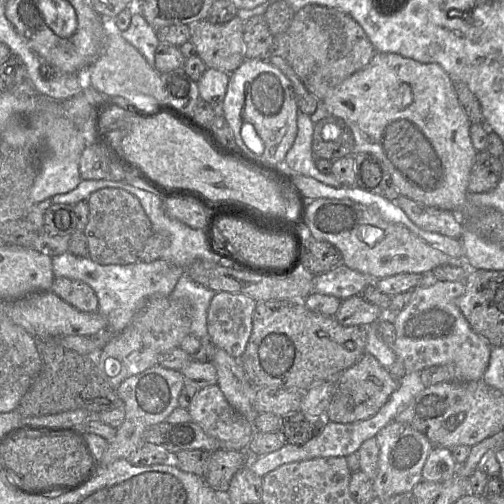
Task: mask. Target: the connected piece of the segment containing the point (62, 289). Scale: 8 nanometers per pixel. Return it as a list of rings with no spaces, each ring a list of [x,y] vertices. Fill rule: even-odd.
[[[57,277],[50,291],[79,311],[87,313],[98,311],[95,292],[80,280]]]

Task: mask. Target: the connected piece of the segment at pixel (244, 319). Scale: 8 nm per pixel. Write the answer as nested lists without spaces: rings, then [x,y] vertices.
[[[217,292],[210,302],[207,314],[210,342],[240,359],[251,335],[257,303],[246,295]]]

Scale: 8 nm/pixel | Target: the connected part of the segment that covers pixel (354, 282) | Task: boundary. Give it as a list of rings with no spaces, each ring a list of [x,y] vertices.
[[[342,264],[329,272],[312,277],[312,286],[313,292],[334,296],[343,301],[360,295],[369,284],[377,280],[380,279],[372,279]]]

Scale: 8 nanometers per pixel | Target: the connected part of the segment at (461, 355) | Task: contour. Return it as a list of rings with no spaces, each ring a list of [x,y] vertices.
[[[426,277],[423,285],[414,289],[409,303],[400,312],[387,315],[392,317],[396,331],[392,349],[403,362],[407,373],[448,364],[454,367],[455,381],[482,380],[492,346],[472,330],[457,306],[457,299],[464,291],[464,282],[431,280]]]

